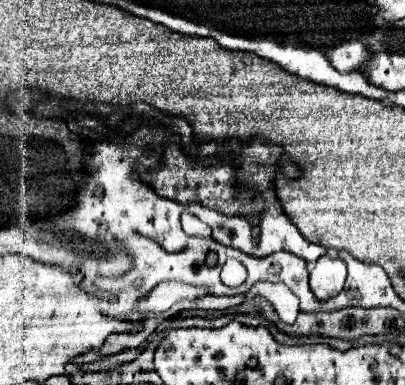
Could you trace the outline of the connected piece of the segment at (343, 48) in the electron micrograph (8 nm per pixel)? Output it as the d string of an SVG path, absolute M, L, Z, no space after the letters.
M358 40L340 42L330 50L330 62L338 72L362 70L366 60L370 60L370 52L366 52L366 46Z

